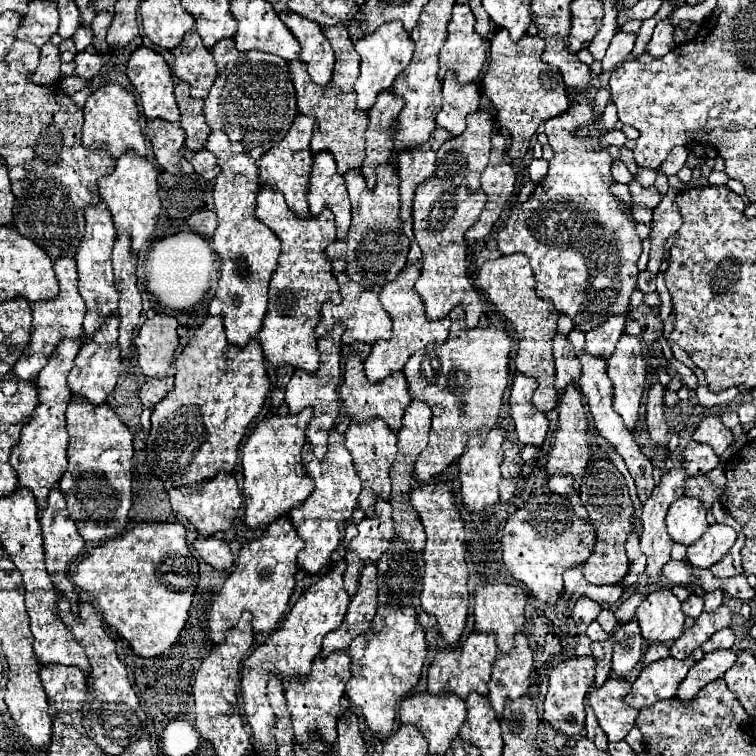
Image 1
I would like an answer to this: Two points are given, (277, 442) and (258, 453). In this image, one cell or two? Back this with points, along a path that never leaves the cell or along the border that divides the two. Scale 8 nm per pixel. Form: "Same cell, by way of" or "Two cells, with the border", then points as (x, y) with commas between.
Same cell, by way of (268, 452)

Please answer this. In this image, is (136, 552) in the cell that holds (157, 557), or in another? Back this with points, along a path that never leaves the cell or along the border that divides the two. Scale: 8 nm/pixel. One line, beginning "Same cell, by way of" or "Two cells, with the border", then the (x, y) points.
Same cell, by way of (146, 548)

